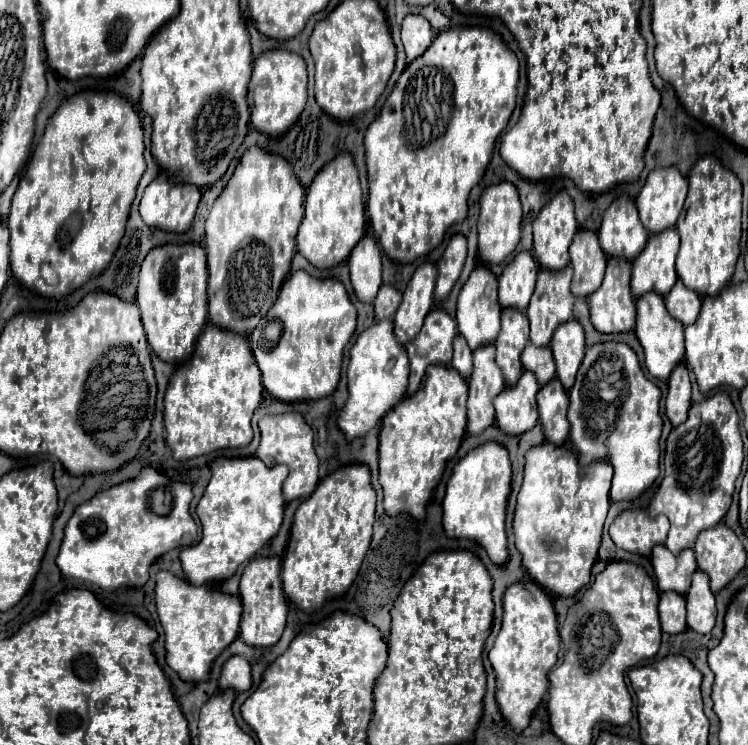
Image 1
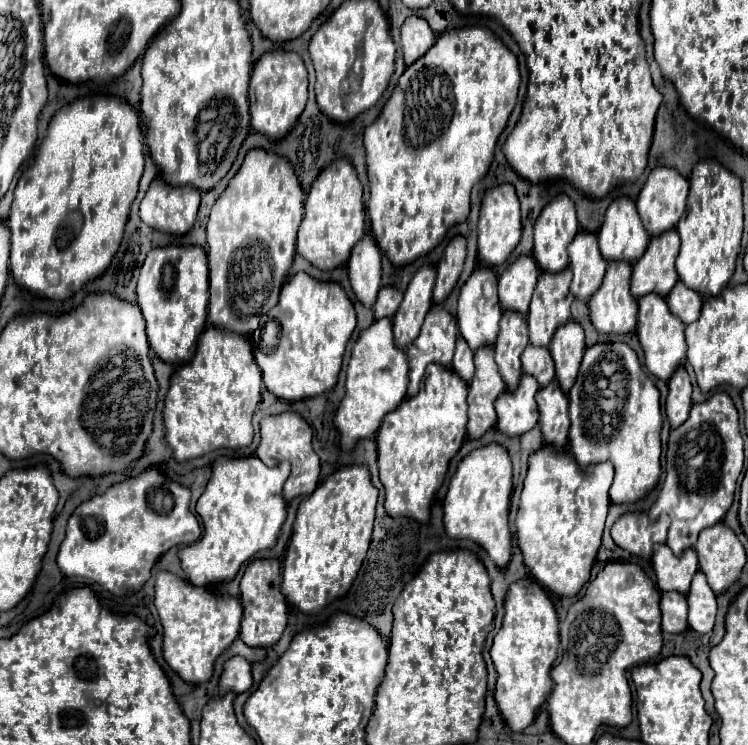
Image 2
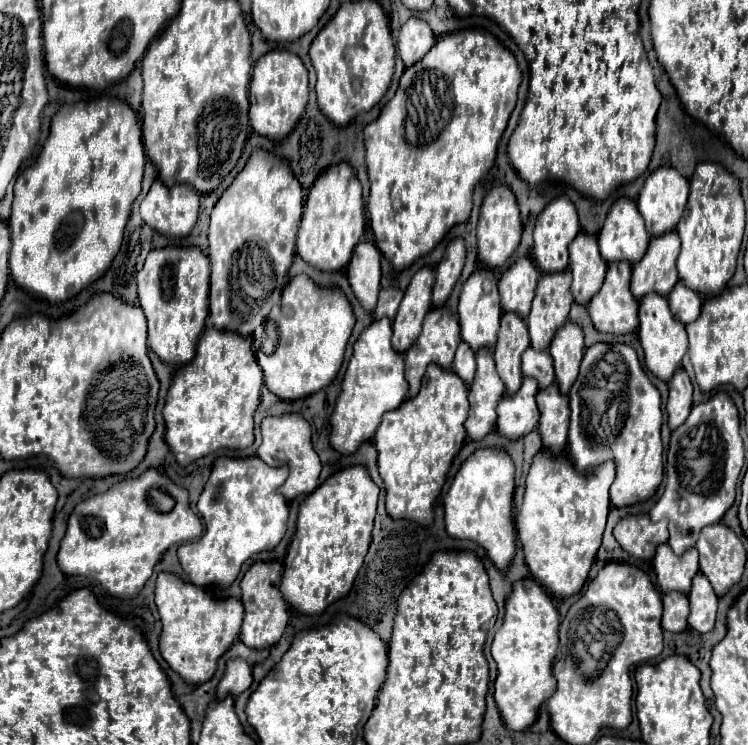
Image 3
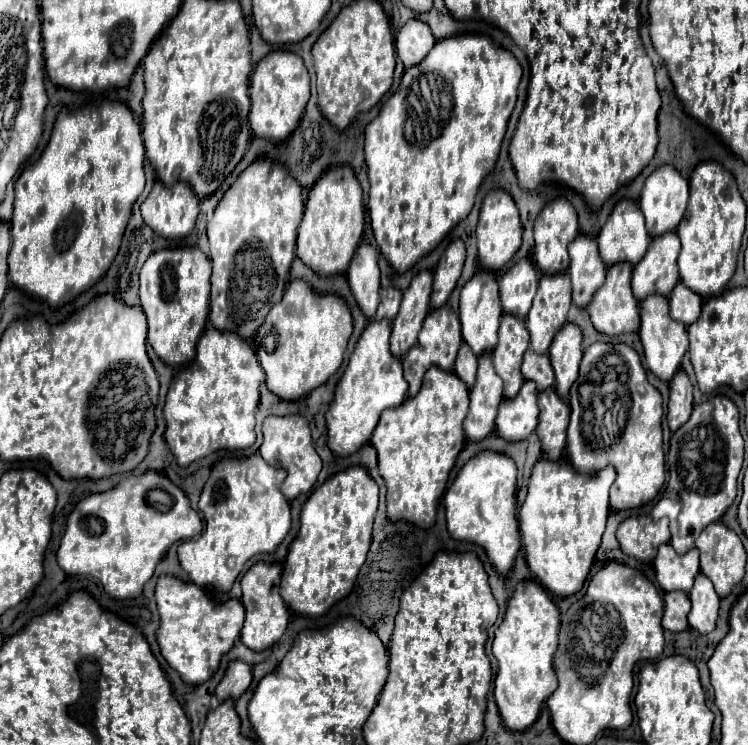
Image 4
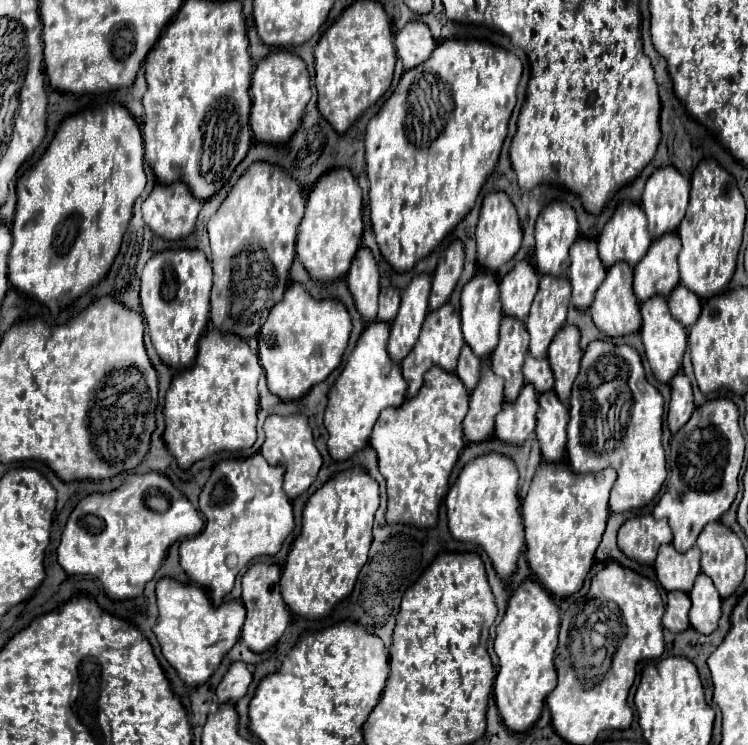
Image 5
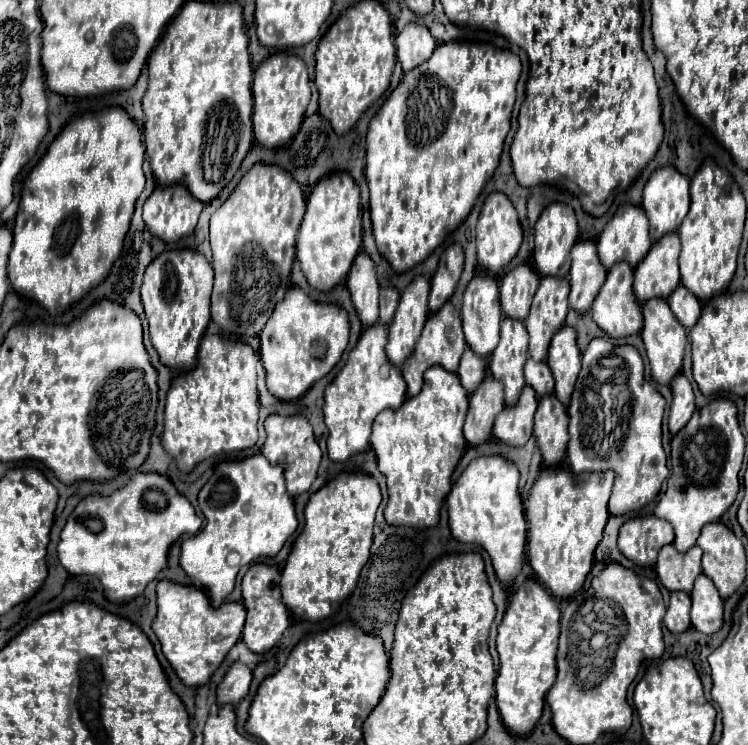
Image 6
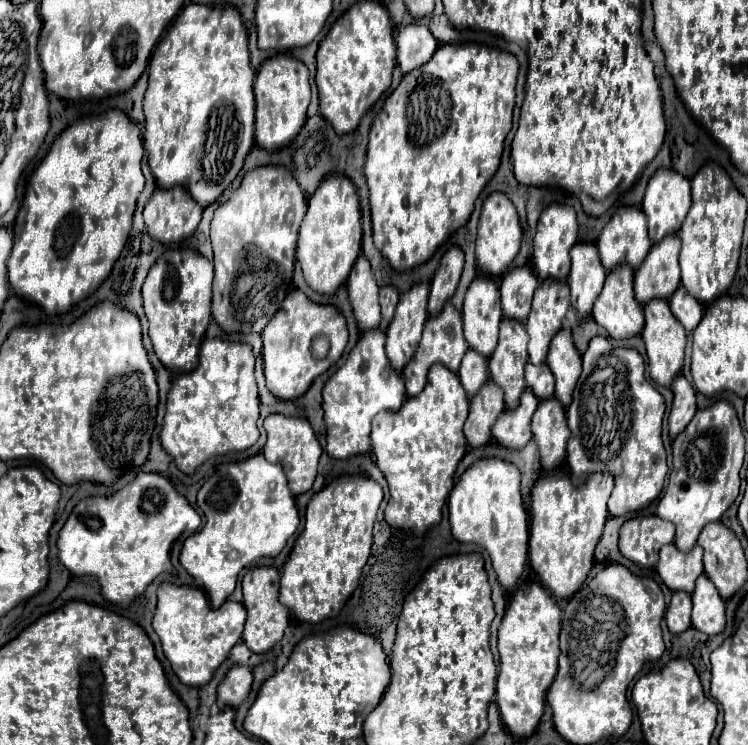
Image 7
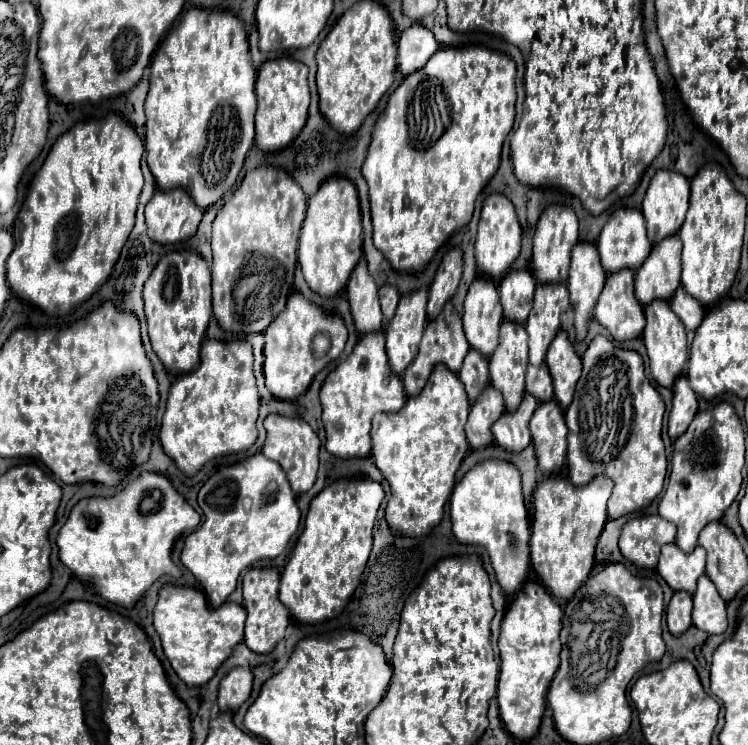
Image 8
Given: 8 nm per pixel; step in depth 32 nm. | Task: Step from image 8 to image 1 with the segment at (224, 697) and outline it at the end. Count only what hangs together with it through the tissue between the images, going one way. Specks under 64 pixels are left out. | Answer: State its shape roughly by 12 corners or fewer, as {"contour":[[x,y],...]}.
{"contour":[[230,656],[222,666],[220,690],[252,686],[250,662]]}

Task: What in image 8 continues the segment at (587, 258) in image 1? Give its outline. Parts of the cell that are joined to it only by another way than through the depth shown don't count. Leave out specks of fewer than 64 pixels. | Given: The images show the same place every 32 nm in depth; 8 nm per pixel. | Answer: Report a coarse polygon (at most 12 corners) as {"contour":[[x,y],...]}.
{"contour":[[596,246],[572,248],[568,276],[578,340],[586,334],[606,272]]}

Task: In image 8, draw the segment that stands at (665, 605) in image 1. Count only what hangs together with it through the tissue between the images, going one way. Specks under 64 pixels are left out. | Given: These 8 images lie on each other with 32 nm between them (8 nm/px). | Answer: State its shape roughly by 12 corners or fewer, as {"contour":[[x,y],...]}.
{"contour":[[674,592],[666,624],[678,636],[692,626],[692,596]]}

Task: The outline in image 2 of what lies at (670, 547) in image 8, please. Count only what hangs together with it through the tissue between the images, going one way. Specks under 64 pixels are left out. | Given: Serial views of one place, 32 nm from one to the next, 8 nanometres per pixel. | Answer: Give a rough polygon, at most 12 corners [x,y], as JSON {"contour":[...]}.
{"contour":[[654,548],[656,582],[662,592],[686,594],[698,570],[696,550],[674,556]]}

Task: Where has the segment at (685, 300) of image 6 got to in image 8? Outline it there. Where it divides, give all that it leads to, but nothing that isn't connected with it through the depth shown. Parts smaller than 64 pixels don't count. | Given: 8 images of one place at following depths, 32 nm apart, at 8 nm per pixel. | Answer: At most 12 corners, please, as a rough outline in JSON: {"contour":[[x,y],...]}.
{"contour":[[682,286],[670,308],[688,332],[704,318],[704,306]]}

